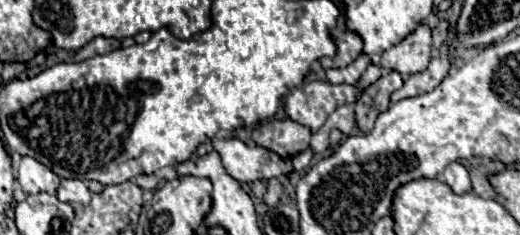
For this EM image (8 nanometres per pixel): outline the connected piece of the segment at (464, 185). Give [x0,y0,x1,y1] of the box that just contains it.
[437,162,472,194]

